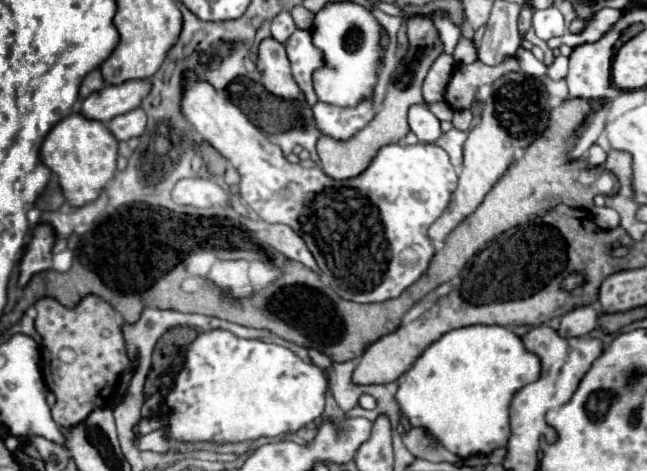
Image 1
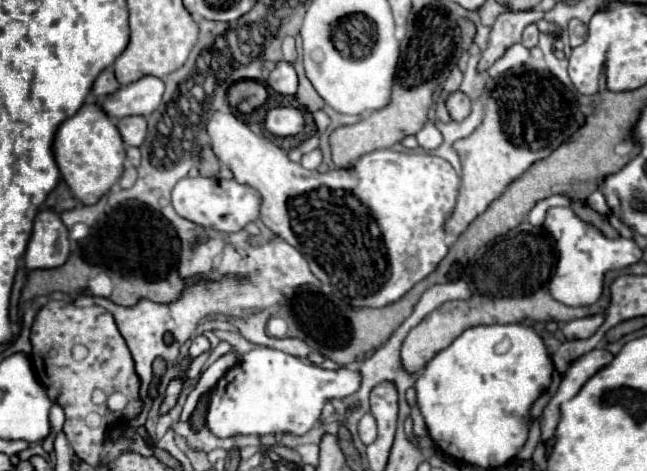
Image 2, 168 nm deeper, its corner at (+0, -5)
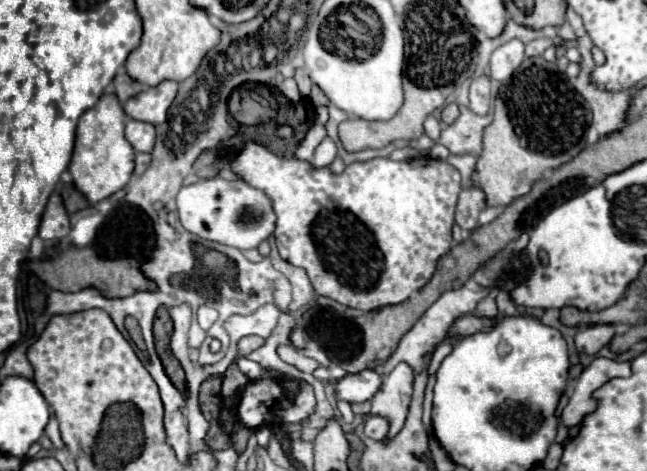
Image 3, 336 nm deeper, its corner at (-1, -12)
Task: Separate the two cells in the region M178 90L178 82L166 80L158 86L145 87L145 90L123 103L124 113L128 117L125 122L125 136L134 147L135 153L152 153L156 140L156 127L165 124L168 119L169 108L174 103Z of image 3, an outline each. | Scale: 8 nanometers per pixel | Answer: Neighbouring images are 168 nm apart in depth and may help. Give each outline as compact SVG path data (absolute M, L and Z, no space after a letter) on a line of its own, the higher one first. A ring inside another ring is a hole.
M166 80L158 86L145 87L145 90L123 103L124 113L129 119L147 122L155 127L165 124L178 90L179 83L174 80Z
M128 118L125 122L125 136L134 147L135 153L152 153L156 140L156 127L147 122Z

